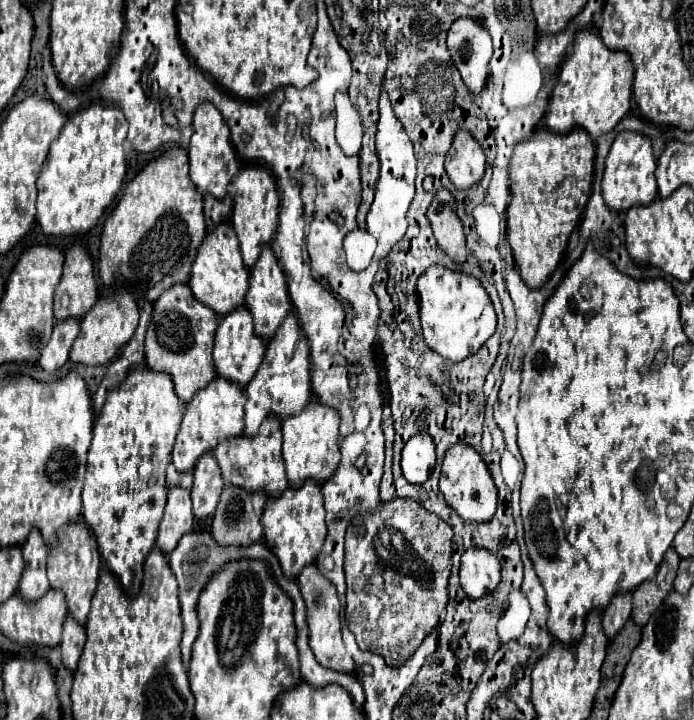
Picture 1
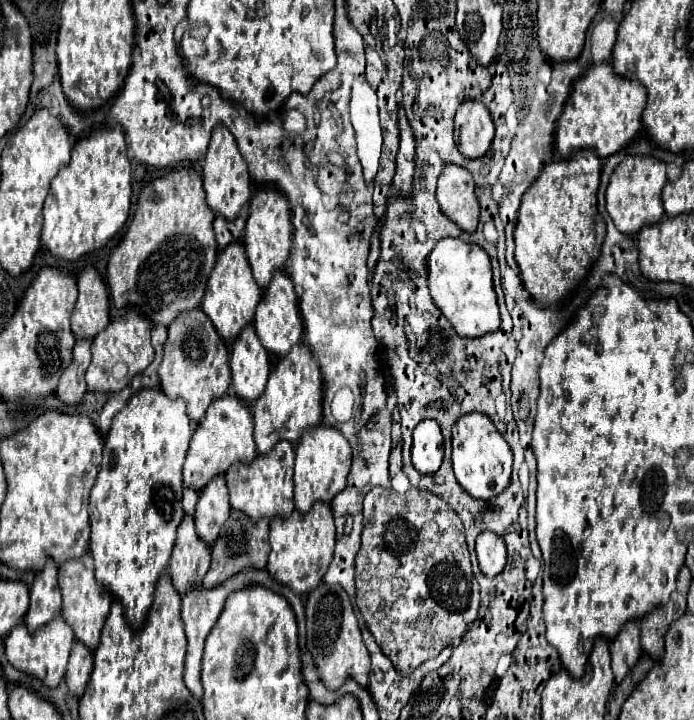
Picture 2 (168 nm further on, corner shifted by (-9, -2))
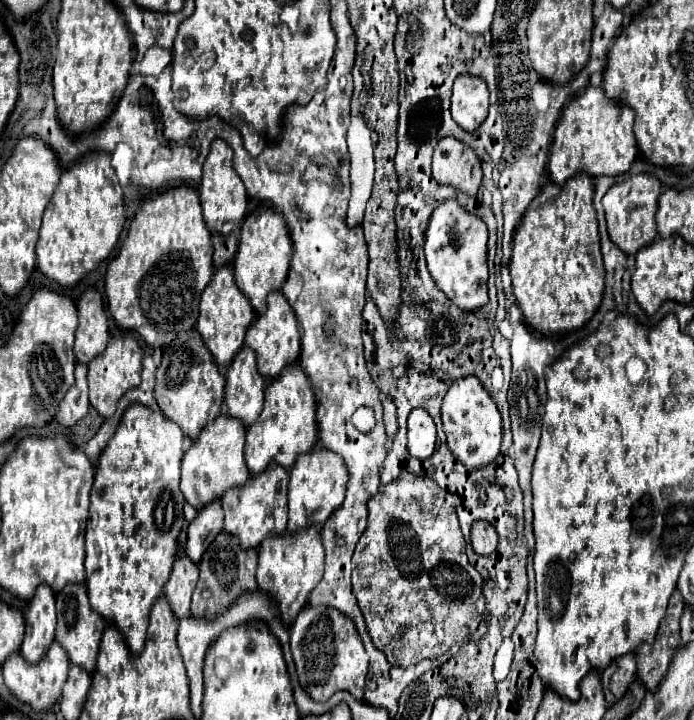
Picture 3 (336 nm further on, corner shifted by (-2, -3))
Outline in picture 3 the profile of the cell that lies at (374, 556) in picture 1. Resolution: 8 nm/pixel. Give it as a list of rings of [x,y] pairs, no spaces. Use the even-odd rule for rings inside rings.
[[[406,471],[368,501],[368,527],[362,533],[354,551],[352,591],[366,619],[368,633],[376,649],[380,649],[392,665],[410,667],[422,659],[440,657],[452,643],[466,643],[470,631],[478,627],[484,613],[482,577],[468,563],[466,543],[462,557],[462,531],[456,509],[448,501],[442,487],[426,477],[416,477]]]

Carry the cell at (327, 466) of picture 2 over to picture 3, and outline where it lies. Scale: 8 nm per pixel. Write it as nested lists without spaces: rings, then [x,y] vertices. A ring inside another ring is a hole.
[[[318,445],[312,451],[298,455],[296,463],[290,469],[288,481],[288,531],[292,533],[306,525],[318,527],[324,525],[330,513],[342,505],[346,483],[348,483],[346,463],[334,451]]]

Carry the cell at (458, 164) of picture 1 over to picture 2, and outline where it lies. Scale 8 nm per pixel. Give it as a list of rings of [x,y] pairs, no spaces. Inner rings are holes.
[[[465,100],[455,114],[455,138],[459,150],[467,158],[481,158],[487,154],[495,136],[493,118],[483,102]]]

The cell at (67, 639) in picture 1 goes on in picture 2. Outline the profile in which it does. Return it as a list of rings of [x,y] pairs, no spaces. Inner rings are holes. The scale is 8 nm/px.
[[[75,642],[67,664],[67,676],[65,676],[67,688],[73,696],[81,698],[81,694],[85,692],[91,676],[91,668],[93,668],[93,654],[89,652],[89,648],[85,648],[85,644]]]

